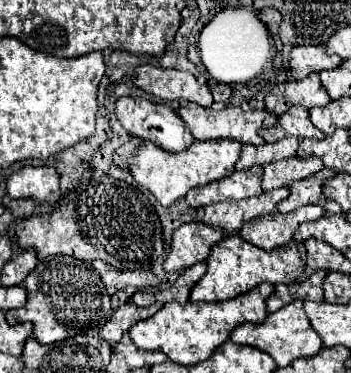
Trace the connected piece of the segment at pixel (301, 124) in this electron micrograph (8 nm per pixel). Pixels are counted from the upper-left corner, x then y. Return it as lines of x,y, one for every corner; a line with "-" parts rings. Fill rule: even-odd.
291,107
283,117
279,117
281,127
285,133
295,135
297,139
309,137
309,139
323,139
325,135
311,123
309,113
303,107

